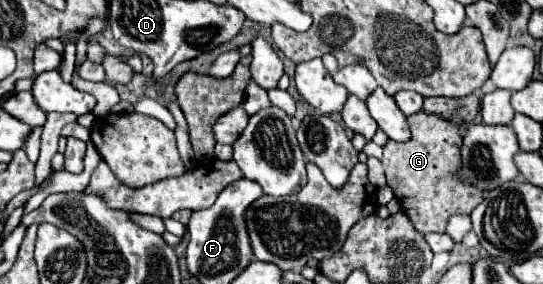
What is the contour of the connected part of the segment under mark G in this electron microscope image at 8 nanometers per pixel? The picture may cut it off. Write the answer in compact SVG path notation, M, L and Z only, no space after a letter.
M418 111L414 115L408 117L408 125L412 131L410 141L406 143L398 143L398 141L390 141L382 147L384 155L382 155L382 165L386 171L386 179L388 185L394 191L394 197L400 201L402 211L410 217L412 225L422 233L444 233L446 225L448 225L448 217L450 215L470 215L472 209L482 203L484 193L482 189L474 189L474 185L470 185L470 181L460 179L458 173L462 169L462 161L460 161L460 147L462 147L462 137L460 137L460 125L454 125L452 121L446 121L434 113L426 113L426 111Z

